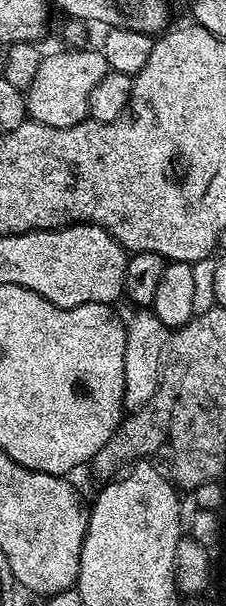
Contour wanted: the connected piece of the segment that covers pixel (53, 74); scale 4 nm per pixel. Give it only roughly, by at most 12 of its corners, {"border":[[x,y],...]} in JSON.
{"border":[[97,47],[42,56],[28,120],[75,127],[110,71]]}

